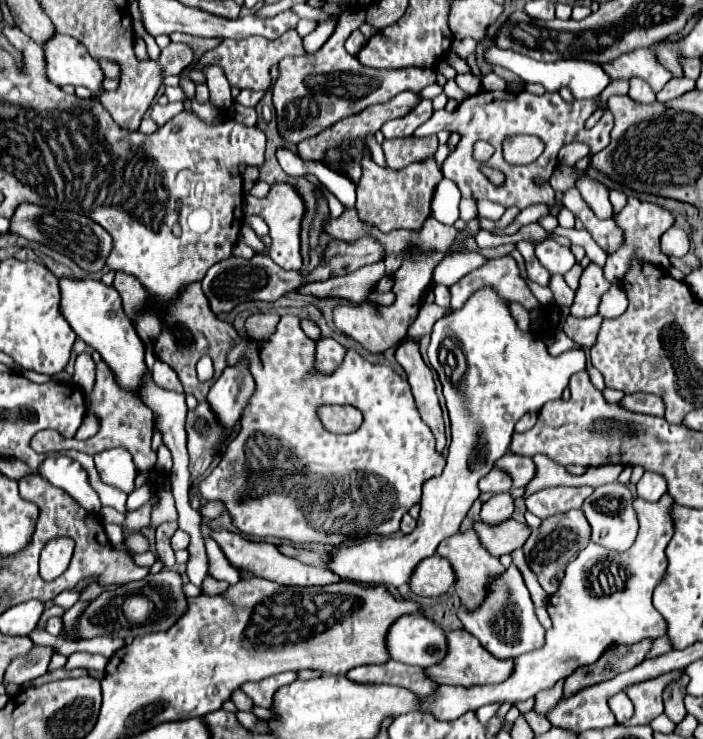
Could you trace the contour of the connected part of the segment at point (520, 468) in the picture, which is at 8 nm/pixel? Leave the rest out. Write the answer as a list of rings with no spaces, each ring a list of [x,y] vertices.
[[[506,453],[494,463],[494,467],[508,473],[512,477],[514,487],[524,487],[534,477],[534,461],[530,457]]]

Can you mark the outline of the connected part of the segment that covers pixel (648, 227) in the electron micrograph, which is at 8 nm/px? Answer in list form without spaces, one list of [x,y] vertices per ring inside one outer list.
[[[628,197],[626,207],[616,215],[616,223],[624,229],[626,243],[614,255],[608,255],[608,261],[604,265],[604,275],[610,283],[622,281],[622,277],[630,269],[632,259],[638,259],[638,261],[646,259],[646,263],[654,263],[660,269],[668,269],[668,257],[660,251],[660,237],[664,231],[668,231],[674,225],[674,215],[666,207],[650,201],[640,201],[636,197]]]

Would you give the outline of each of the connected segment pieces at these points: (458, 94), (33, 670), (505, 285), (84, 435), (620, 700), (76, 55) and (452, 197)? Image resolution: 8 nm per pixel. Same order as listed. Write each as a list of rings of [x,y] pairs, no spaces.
[[[450,79],[446,85],[444,85],[444,93],[450,97],[450,99],[454,99],[454,101],[458,101],[458,103],[462,103],[468,95],[456,85],[456,81],[454,79]]]
[[[34,647],[30,655],[22,659],[14,659],[14,663],[10,663],[10,667],[4,673],[4,683],[14,683],[14,685],[26,683],[28,685],[32,679],[46,673],[52,653],[54,653],[52,647]]]
[[[506,255],[500,259],[488,259],[482,267],[470,271],[460,281],[456,281],[450,287],[452,307],[460,307],[462,301],[466,301],[468,295],[474,293],[474,289],[484,287],[484,285],[494,287],[498,291],[498,295],[502,295],[508,301],[520,303],[528,311],[532,311],[532,307],[538,305],[536,297],[530,293],[528,285],[520,277],[520,269],[518,269],[514,257]]]
[[[88,411],[82,425],[80,425],[80,429],[76,431],[76,437],[78,439],[90,439],[96,431],[98,431],[98,417],[92,411]]]
[[[626,693],[614,695],[608,703],[610,703],[610,709],[616,715],[618,723],[626,723],[634,715],[634,705],[632,705],[632,701],[630,701],[630,697]]]
[[[56,33],[54,39],[46,43],[44,53],[48,63],[48,77],[54,85],[82,85],[92,91],[94,99],[102,95],[104,73],[98,61],[92,59],[86,47],[82,47],[82,43],[78,43],[74,37]]]
[[[442,179],[434,191],[432,199],[432,217],[440,223],[454,225],[458,219],[458,203],[460,203],[460,189],[452,179]]]

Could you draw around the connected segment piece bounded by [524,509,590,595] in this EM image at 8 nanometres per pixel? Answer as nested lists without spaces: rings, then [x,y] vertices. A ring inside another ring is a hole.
[[[572,509],[572,511],[560,513],[560,515],[552,515],[552,517],[544,519],[538,529],[532,531],[530,539],[524,545],[524,555],[526,555],[530,569],[538,575],[540,585],[548,595],[552,595],[558,589],[560,579],[564,577],[566,565],[570,561],[574,561],[588,543],[590,543],[590,525],[582,513],[582,509]]]

